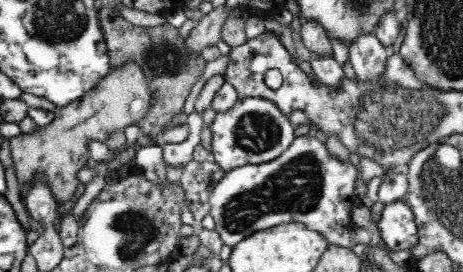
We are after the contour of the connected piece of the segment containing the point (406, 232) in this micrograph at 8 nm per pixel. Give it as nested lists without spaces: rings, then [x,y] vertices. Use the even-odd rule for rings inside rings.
[[[403,200],[385,205],[378,228],[391,250],[413,249],[419,244],[415,211]]]

